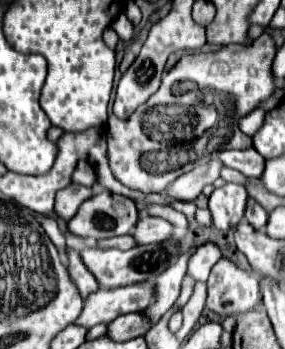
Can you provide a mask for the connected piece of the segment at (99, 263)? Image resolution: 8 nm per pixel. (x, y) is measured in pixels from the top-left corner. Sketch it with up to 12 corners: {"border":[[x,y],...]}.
{"border":[[176,238],[122,250],[82,250],[104,288],[160,276],[178,256]]}

